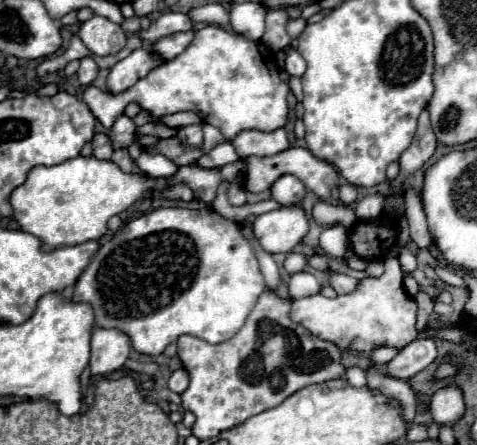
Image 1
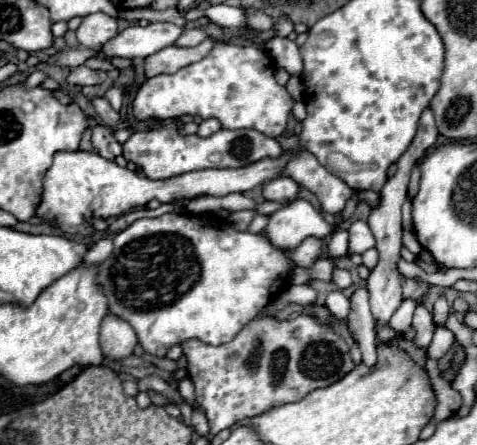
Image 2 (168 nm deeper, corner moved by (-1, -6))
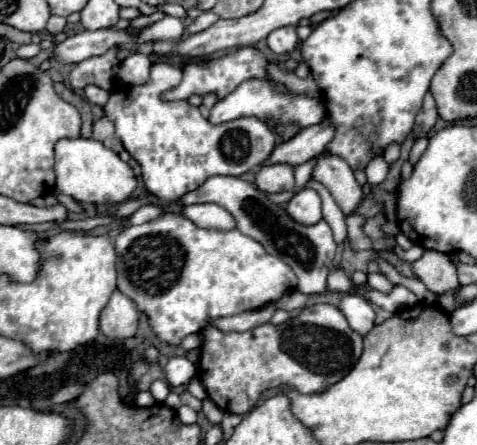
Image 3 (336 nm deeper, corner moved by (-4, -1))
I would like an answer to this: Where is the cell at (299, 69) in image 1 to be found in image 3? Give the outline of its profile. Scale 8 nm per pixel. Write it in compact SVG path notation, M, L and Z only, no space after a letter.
M284 26L284 28L278 28L274 32L270 32L270 36L266 38L268 40L268 48L280 56L284 54L292 54L296 44L300 42L298 34L296 34L296 28L294 26Z

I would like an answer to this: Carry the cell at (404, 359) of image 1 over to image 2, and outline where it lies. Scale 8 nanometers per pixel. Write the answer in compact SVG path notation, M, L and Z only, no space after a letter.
M437 327L437 329L435 329L435 335L433 335L433 341L431 341L431 345L429 345L427 355L433 357L435 361L439 361L441 357L445 357L445 355L451 351L453 343L455 343L453 331L447 329L447 327Z

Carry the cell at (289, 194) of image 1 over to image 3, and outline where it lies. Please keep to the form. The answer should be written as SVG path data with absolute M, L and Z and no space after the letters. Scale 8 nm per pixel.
M284 164L262 166L256 174L256 186L268 194L294 190L294 168Z

